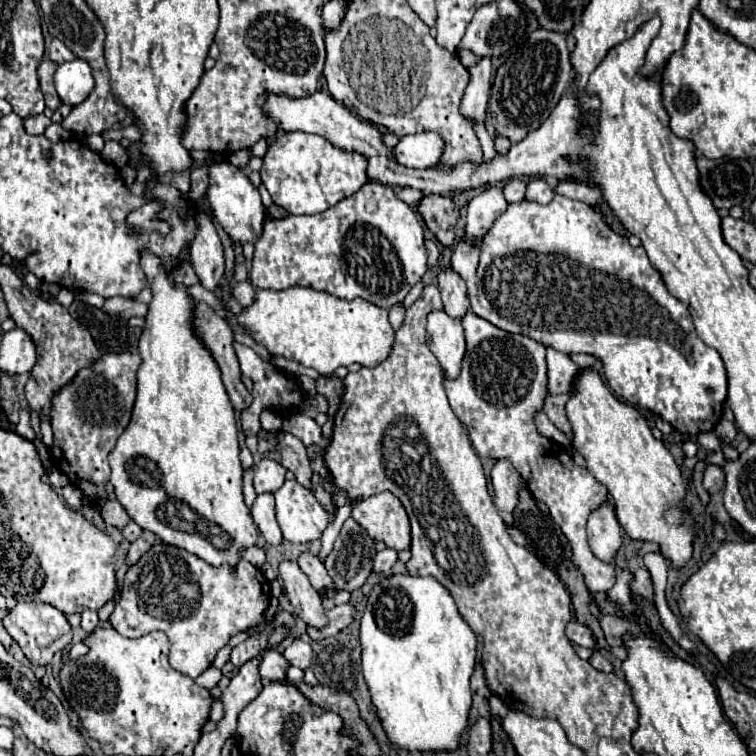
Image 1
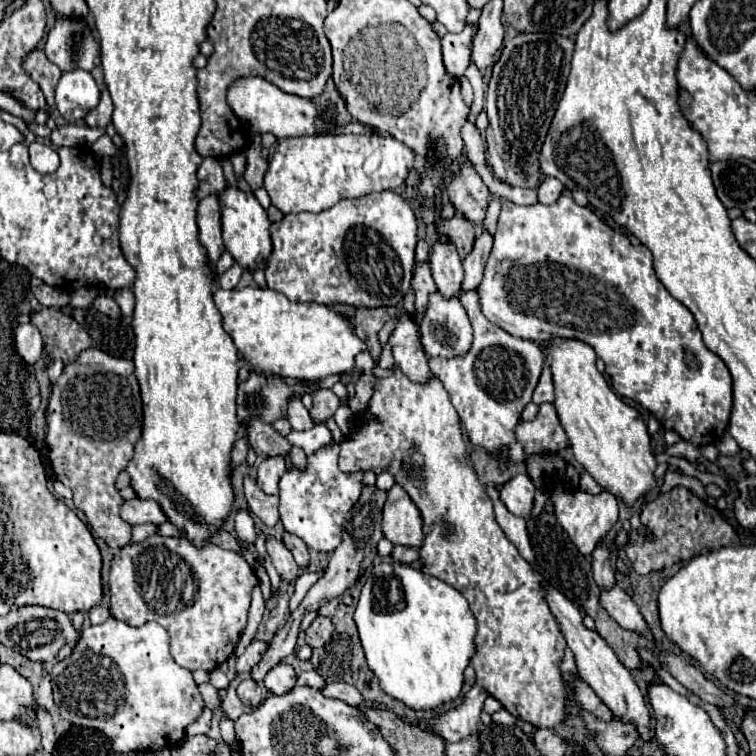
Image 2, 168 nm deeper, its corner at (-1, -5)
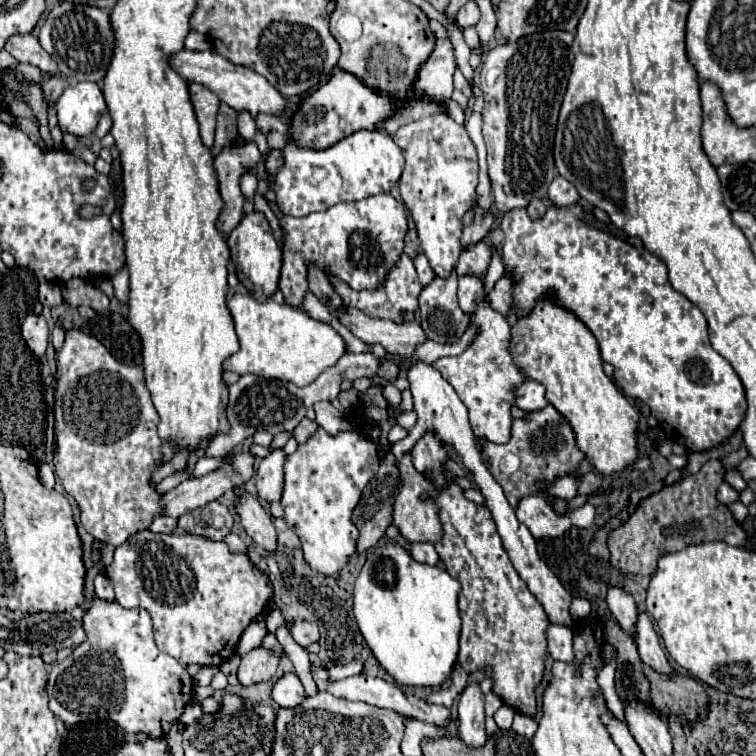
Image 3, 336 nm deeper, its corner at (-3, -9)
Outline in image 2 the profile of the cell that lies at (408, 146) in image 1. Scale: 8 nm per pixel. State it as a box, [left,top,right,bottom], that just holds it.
[264,135,414,213]

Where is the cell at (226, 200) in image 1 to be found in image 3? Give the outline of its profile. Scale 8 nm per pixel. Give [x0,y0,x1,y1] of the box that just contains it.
[228,211,282,303]

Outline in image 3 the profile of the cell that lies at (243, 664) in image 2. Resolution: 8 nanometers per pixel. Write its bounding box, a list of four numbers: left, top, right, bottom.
[238,649,280,685]

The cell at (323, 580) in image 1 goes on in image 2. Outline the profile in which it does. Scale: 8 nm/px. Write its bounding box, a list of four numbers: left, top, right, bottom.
[284,533,310,569]

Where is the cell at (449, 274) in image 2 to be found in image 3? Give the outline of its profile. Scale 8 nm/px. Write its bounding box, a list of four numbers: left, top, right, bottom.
[392,113,476,275]

